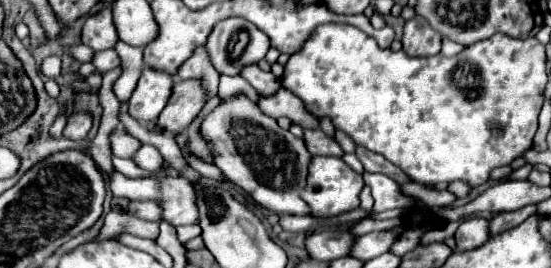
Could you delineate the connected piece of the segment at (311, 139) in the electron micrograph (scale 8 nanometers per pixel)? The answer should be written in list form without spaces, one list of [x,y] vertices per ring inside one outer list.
[[[307,129],[305,131],[305,145],[311,155],[323,157],[343,157],[343,149],[333,137],[327,137],[321,129]]]

